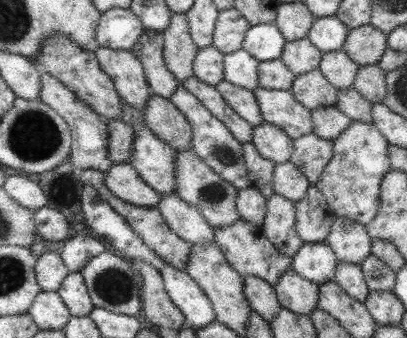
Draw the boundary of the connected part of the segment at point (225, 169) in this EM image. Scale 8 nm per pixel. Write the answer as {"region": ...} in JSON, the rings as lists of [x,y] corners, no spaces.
{"region":[[[181,85],[171,97],[173,102],[177,104],[177,108],[189,119],[193,127],[193,145],[192,148],[196,155],[201,156],[214,171],[218,172],[224,179],[230,180],[234,186],[240,191],[252,186],[252,180],[249,178],[249,170],[245,162],[243,143],[239,140],[221,119],[213,114],[198,99],[197,95],[188,91]]]}

